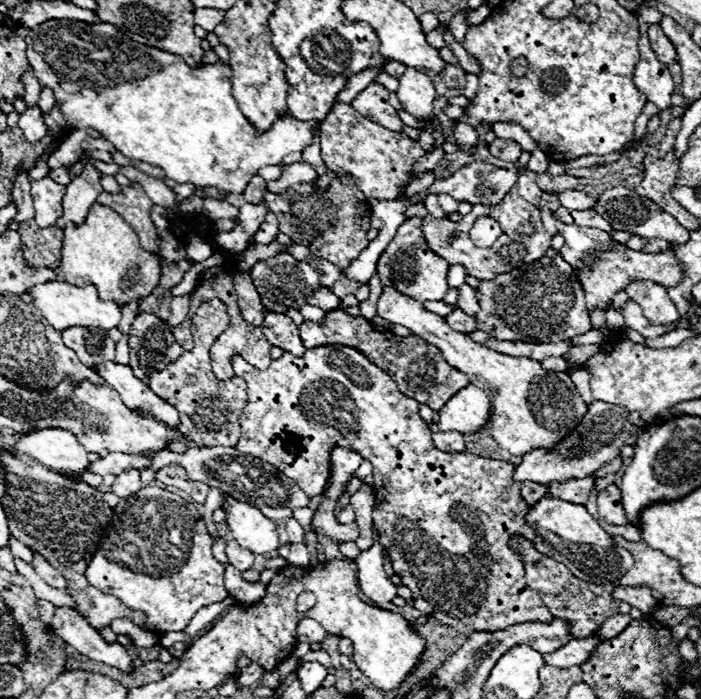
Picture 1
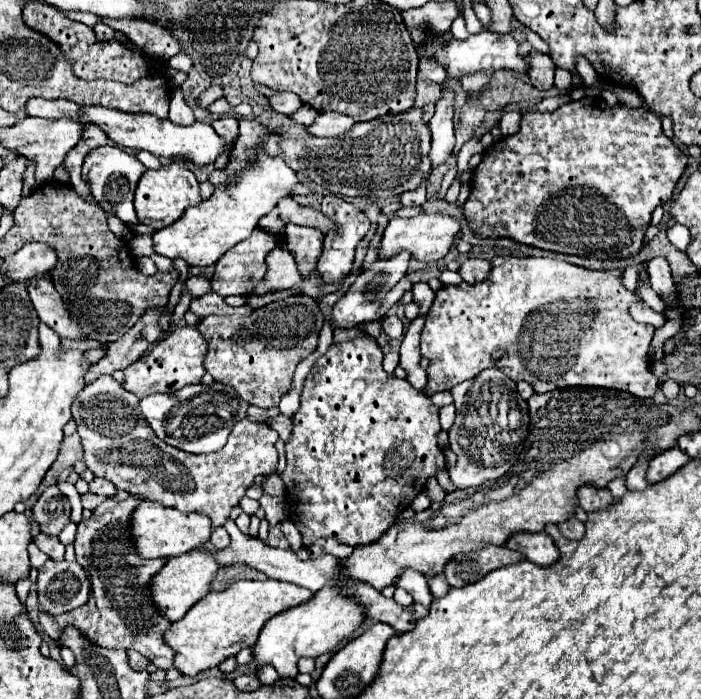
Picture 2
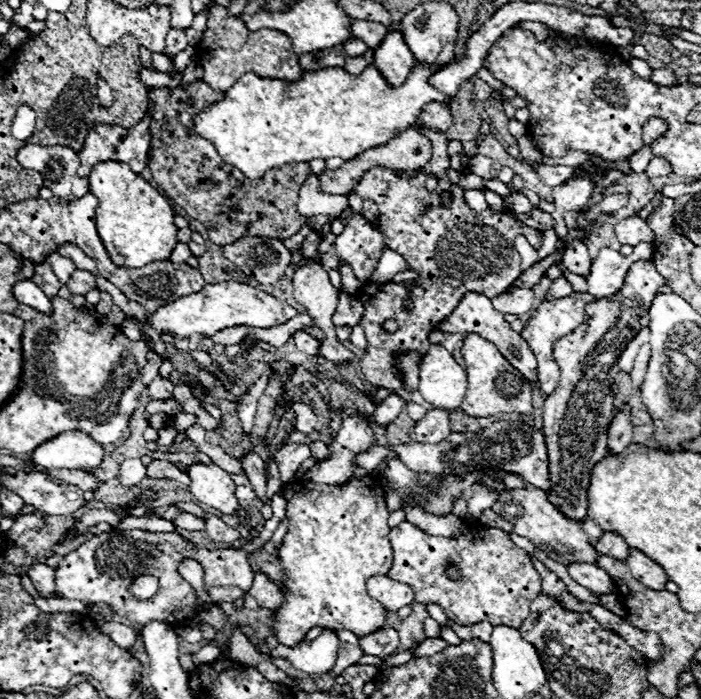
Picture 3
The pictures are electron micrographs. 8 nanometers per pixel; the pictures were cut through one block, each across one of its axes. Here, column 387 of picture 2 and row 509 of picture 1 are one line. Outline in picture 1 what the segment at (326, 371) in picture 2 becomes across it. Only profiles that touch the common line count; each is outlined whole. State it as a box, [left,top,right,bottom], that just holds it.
[230,346,554,636]

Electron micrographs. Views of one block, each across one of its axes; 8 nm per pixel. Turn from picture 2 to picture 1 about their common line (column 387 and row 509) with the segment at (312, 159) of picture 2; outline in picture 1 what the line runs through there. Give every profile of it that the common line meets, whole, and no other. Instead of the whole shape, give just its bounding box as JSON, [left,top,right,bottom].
[86,486,228,632]

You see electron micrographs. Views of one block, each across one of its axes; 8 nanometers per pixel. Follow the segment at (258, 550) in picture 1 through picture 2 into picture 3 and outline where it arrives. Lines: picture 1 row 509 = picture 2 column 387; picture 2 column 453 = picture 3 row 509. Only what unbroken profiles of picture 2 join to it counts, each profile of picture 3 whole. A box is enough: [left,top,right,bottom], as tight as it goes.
[188,464,240,514]

